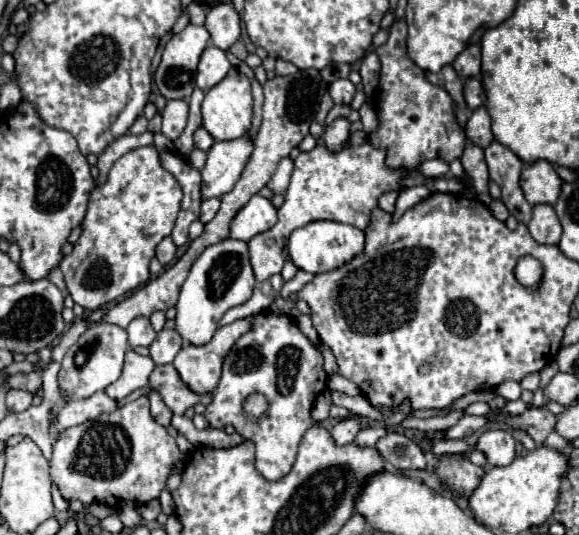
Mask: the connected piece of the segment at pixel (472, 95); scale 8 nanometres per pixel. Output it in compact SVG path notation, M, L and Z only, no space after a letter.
M478 78L464 80L464 100L470 110L476 110L486 102L486 92L484 92L484 86Z

